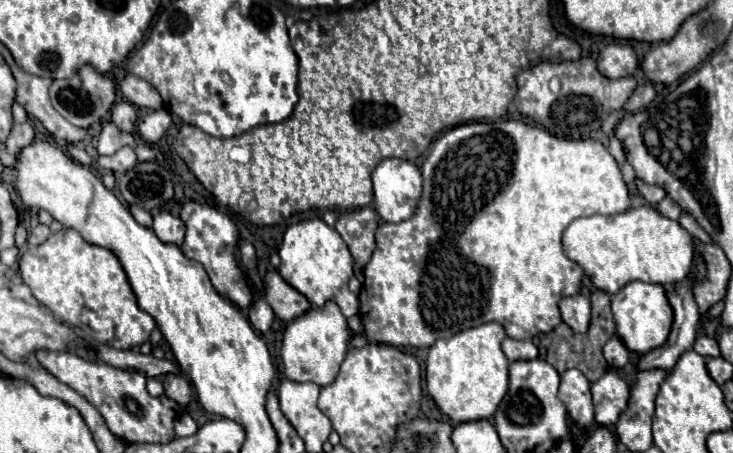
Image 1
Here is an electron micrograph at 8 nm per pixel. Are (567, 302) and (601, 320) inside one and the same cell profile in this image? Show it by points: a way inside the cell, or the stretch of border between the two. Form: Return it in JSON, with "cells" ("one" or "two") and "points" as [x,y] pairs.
{"cells":"two","points":[[562,322],[569,325],[574,333],[585,333],[589,329],[591,321],[590,298]]}

